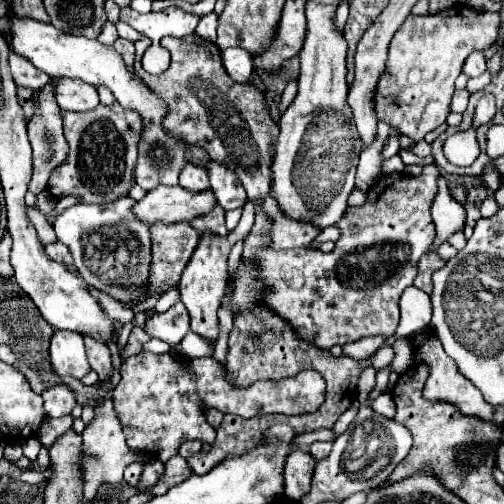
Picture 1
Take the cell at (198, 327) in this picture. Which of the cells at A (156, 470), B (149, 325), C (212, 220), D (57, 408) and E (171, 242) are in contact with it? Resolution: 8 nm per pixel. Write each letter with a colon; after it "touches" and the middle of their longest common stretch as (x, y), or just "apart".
A: apart
B: touches (187, 312)
C: touches (216, 234)
D: apart
E: touches (189, 260)

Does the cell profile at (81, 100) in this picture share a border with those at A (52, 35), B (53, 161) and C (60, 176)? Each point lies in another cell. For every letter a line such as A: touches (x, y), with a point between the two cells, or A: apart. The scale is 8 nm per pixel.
A: touches (78, 79)
B: touches (55, 96)
C: touches (81, 111)

